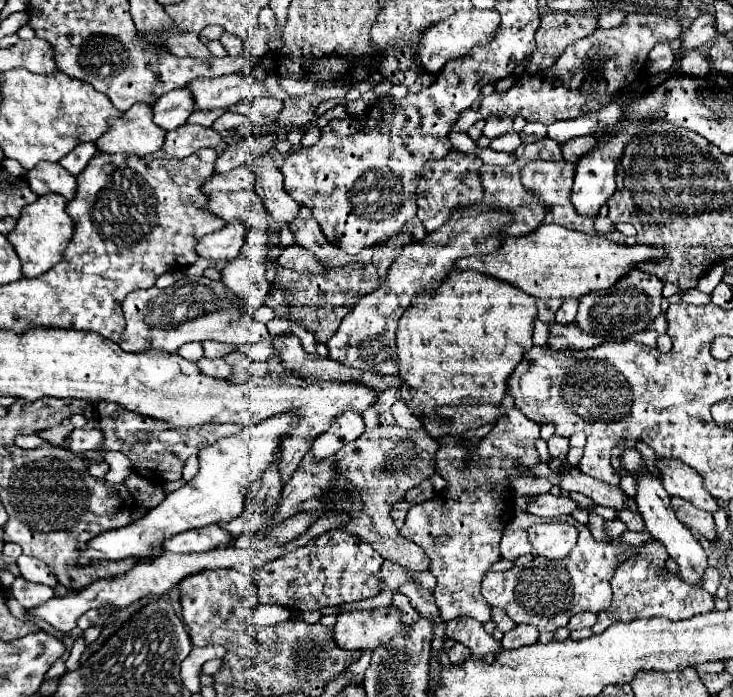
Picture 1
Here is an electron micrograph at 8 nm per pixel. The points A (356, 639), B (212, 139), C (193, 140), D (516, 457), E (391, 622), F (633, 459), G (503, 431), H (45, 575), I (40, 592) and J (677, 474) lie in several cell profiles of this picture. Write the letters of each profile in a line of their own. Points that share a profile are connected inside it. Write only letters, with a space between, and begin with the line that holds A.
A E
B C
D G
F
H
I
J

